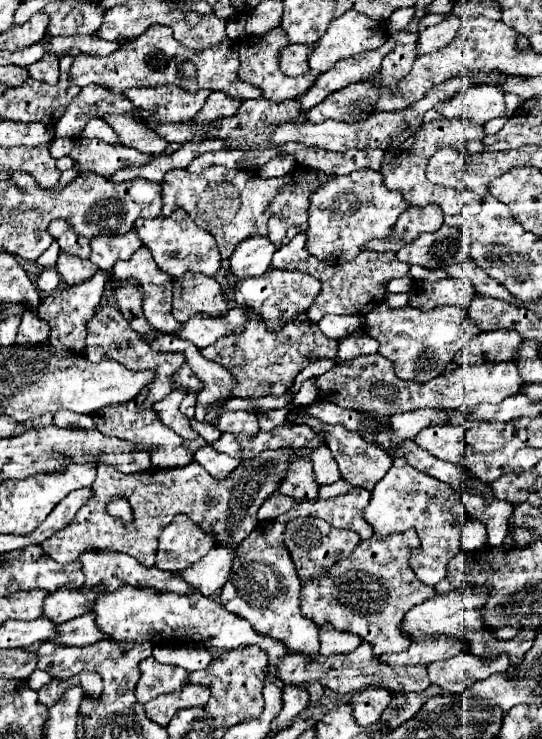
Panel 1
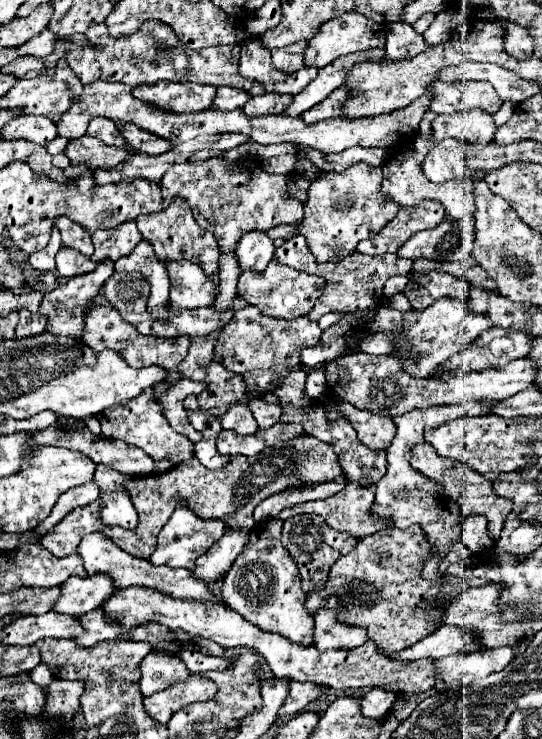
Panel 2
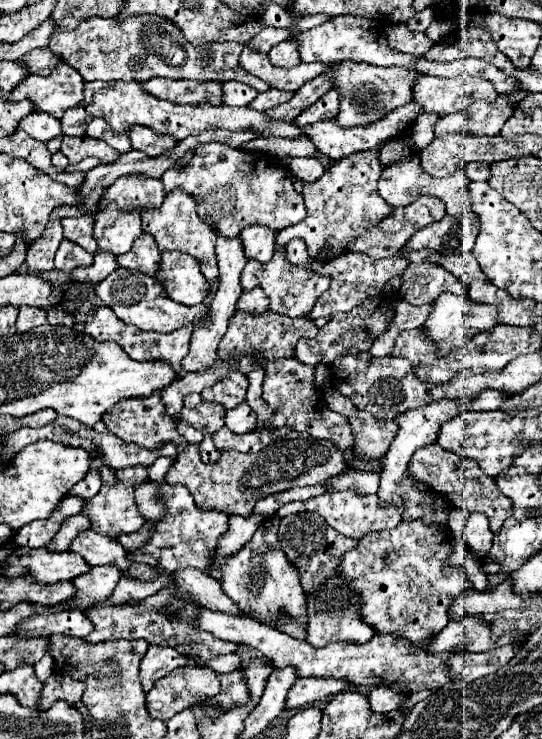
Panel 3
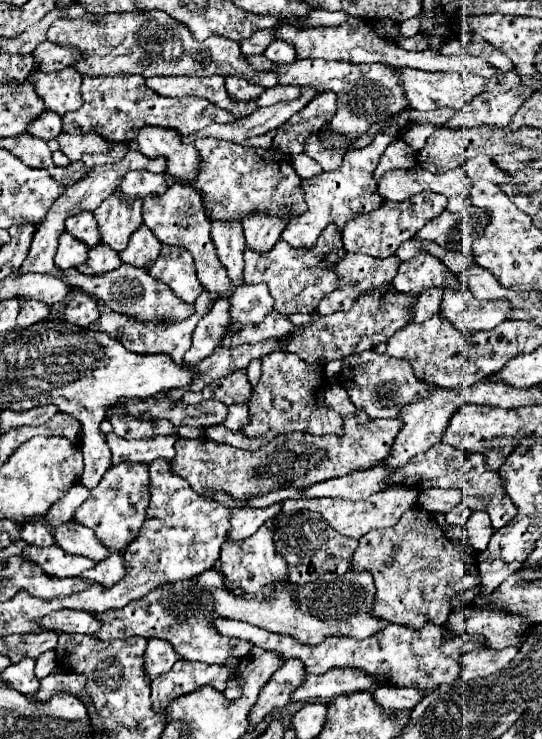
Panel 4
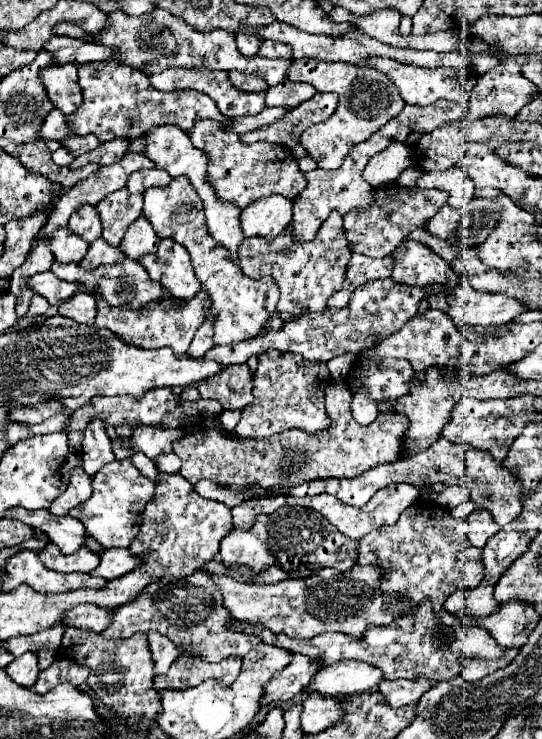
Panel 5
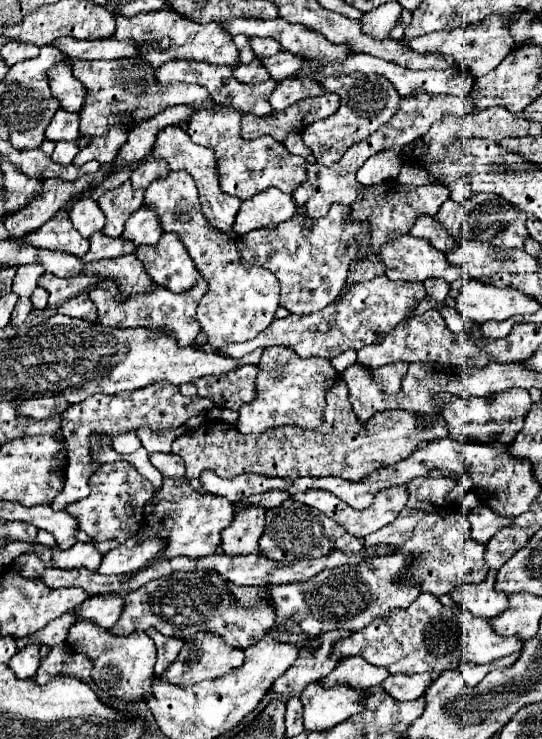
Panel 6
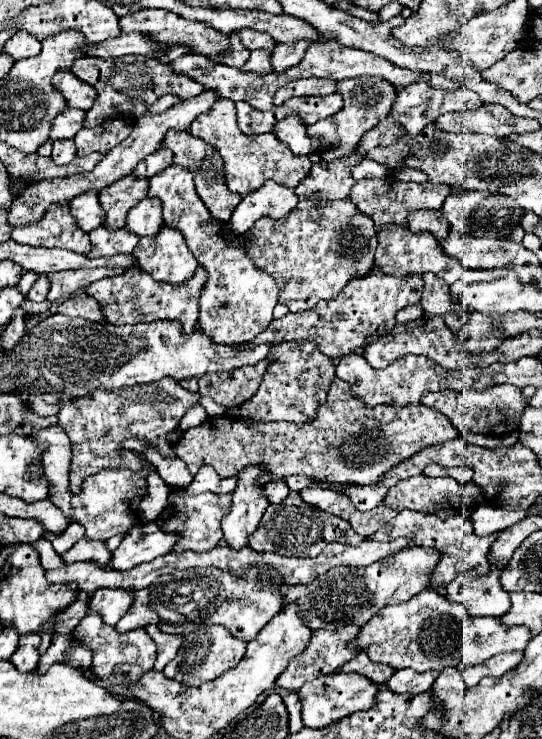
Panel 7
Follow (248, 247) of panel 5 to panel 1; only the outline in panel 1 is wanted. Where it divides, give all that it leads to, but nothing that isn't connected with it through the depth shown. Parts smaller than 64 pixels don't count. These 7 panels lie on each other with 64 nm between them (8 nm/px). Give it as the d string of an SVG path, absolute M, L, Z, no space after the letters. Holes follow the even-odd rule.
M268 270L264 276L238 280L234 286L234 302L242 308L252 308L264 320L290 320L292 316L306 312L320 292L320 282L314 276L302 272Z

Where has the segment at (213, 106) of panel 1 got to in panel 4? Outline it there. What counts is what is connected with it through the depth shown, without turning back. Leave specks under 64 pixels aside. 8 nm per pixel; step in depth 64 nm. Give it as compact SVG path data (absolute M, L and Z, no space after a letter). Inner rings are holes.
M230 76L230 78L226 80L226 92L228 92L230 100L248 102L248 100L258 98L258 96L264 92L264 88L260 88L258 84L248 84L248 80L244 80L244 78Z

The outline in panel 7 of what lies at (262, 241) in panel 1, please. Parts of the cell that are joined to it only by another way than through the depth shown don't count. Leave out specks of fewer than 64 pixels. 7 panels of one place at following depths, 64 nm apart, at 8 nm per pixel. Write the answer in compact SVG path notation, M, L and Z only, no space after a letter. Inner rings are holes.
M268 180L264 188L258 188L258 192L250 192L248 196L242 198L228 226L234 234L244 234L254 226L258 218L268 216L272 220L280 220L288 216L296 204L298 204L298 198L294 190L280 188L278 184Z

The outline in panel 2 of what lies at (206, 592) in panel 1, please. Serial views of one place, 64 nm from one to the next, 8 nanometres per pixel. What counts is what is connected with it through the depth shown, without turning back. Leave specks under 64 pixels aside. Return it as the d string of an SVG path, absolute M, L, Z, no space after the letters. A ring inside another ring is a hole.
M226 532L218 540L218 544L214 544L204 556L200 556L192 576L206 582L208 586L222 580L228 574L236 556L242 552L248 536L250 532Z

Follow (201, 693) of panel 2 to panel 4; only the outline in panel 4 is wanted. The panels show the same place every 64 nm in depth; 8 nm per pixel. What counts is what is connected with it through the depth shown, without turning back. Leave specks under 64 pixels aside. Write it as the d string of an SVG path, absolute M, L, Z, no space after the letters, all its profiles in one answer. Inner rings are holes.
M180 660L172 666L170 672L164 676L158 676L156 680L150 682L152 690L152 710L158 714L164 714L170 706L172 700L190 694L202 686L212 686L214 690L222 692L224 690L224 680L228 676L234 676L236 670L228 666L210 666L210 664L200 664L200 662L188 662Z

